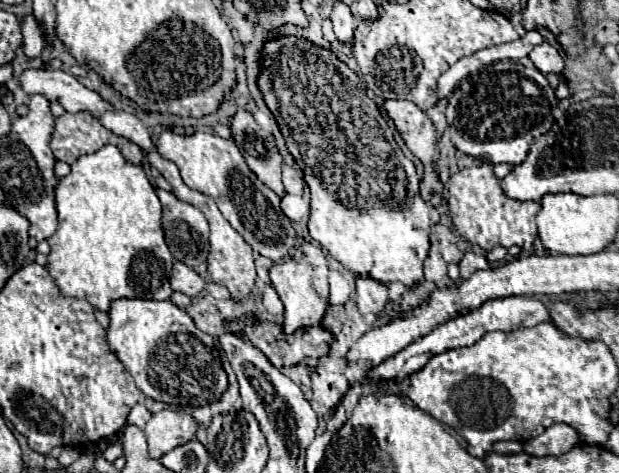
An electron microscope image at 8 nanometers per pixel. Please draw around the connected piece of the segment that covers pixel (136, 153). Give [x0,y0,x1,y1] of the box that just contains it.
[51,112,143,164]

